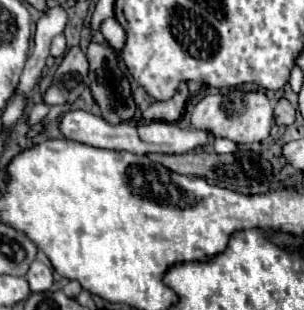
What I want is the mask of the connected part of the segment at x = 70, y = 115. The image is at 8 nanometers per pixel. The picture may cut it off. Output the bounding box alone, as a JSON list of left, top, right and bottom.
[61,110,215,154]

